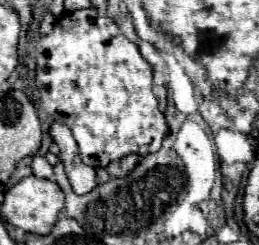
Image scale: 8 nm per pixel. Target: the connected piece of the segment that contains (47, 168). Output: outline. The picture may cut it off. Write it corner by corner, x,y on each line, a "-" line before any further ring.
34,156
34,162
32,162
32,170
34,170
34,176
36,178
46,178
46,180
54,180
54,172
52,172
52,166
46,162
46,158
42,156

